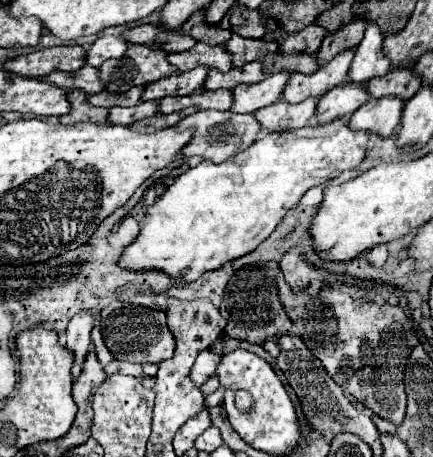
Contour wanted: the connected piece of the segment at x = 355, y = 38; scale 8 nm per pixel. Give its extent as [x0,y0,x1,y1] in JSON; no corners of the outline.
[318,20,366,64]

